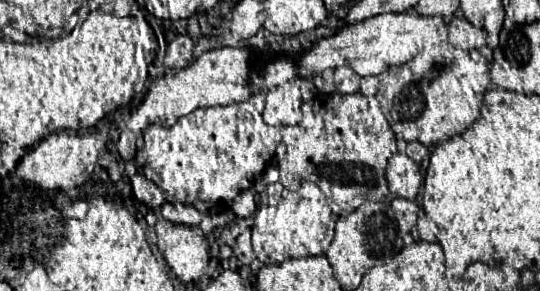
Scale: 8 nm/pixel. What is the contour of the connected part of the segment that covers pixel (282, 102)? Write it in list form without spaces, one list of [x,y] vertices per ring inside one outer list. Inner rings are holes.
[[[285,83],[267,93],[263,121],[281,129],[287,125],[297,125],[301,121],[299,83]]]

